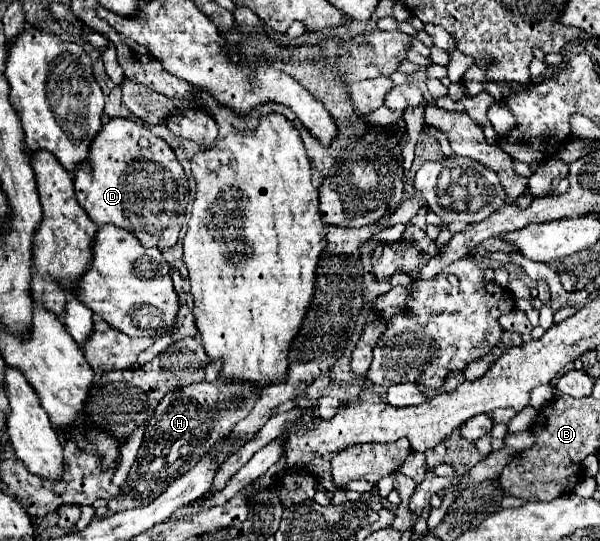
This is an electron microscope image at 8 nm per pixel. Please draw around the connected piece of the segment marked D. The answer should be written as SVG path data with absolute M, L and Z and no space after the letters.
M109 118L103 124L103 130L99 130L99 134L95 136L95 142L91 142L91 150L87 158L89 156L91 162L87 162L87 166L79 166L79 170L75 170L73 174L77 202L85 208L89 218L97 226L115 224L131 232L147 248L151 246L157 246L159 250L171 248L179 240L181 226L187 218L187 202L189 202L187 176L171 146L165 140L151 134L149 128L143 126L141 122L127 120L127 118Z

